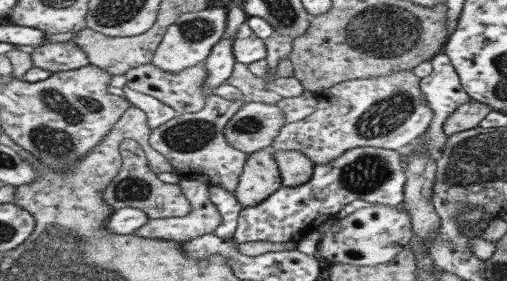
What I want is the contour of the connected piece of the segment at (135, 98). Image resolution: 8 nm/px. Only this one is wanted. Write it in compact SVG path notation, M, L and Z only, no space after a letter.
M126 85L122 89L124 92L123 98L126 98L132 106L140 108L146 114L147 123L151 130L162 126L178 114L170 106L163 104L156 98L138 93Z

